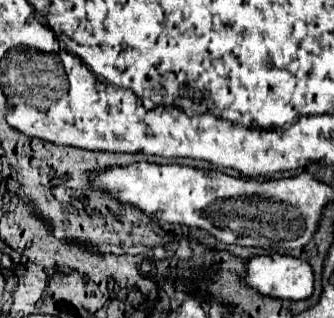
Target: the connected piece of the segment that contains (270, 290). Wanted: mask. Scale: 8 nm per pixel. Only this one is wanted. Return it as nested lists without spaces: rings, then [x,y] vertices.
[[[253,256],[247,260],[241,280],[261,296],[271,298],[305,300],[313,292],[311,266],[293,256]]]

